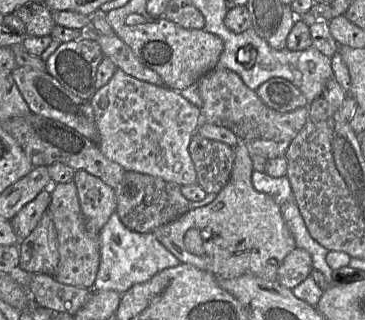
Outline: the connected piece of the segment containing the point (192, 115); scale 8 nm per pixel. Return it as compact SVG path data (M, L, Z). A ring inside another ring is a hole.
M117 68L109 82L97 89L89 102L93 108L98 129L96 144L105 157L121 165L126 172L159 177L179 186L197 183L189 144L202 122L201 111L185 99L179 91L138 80Z

